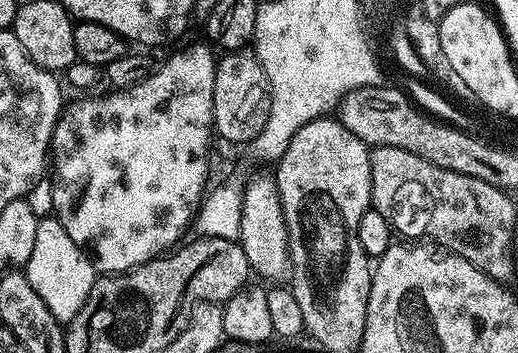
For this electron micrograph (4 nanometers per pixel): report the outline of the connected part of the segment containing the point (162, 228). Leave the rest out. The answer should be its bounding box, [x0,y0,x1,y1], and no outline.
[52,44,216,274]

